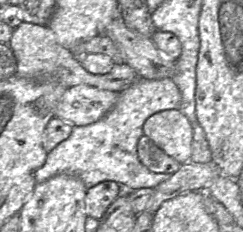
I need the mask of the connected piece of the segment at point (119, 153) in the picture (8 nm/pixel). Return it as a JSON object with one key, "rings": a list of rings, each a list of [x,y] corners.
{"rings":[[[138,78],[119,92],[115,105],[101,119],[85,126],[73,127],[68,139],[50,151],[45,164],[35,172],[36,183],[67,174],[81,179],[87,189],[103,181],[122,183],[133,191],[155,188],[172,174],[149,171],[138,158],[137,144],[143,135],[145,121],[157,112],[179,109],[181,99],[181,92],[171,78]]]}

